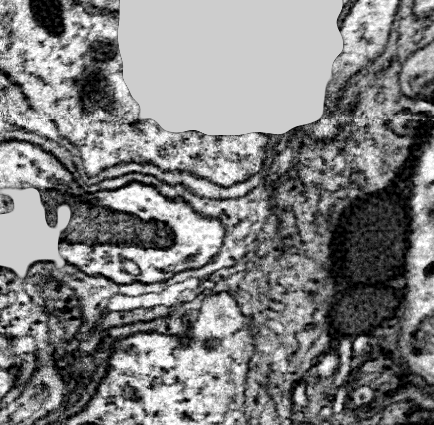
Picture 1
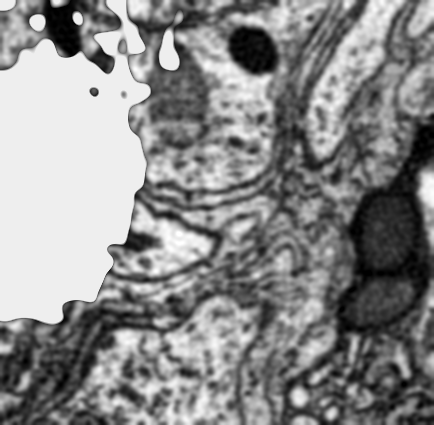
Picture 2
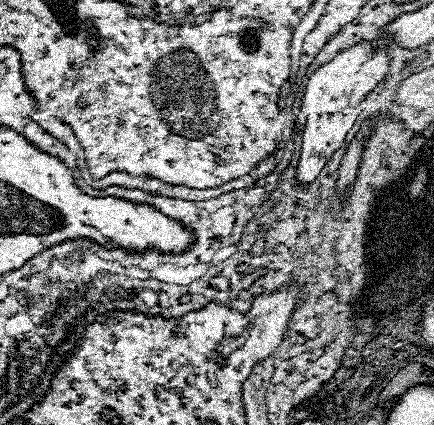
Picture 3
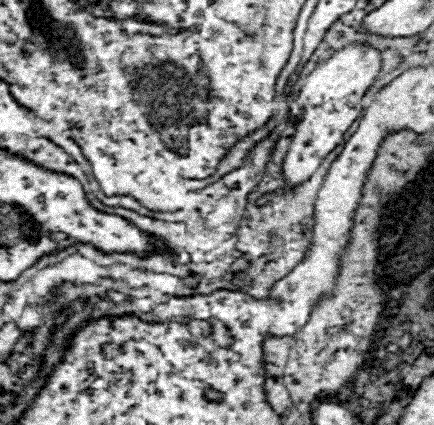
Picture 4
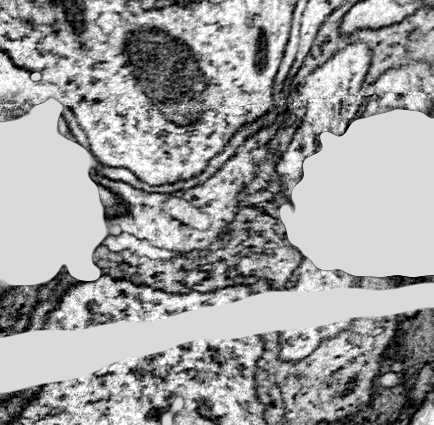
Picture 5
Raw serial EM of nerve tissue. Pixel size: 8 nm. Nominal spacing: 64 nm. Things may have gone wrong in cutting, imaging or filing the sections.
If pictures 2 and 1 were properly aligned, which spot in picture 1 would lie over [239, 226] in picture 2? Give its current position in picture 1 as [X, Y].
[235, 225]

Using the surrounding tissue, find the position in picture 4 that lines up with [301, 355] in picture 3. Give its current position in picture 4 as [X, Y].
[317, 337]

